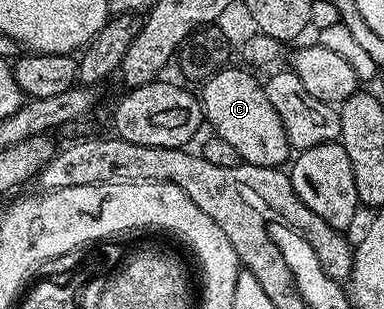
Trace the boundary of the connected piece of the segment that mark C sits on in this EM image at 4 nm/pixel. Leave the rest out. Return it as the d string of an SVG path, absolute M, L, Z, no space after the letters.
M238 69L222 70L202 83L201 101L206 125L215 129L212 130L214 137L229 140L229 145L246 165L282 167L293 154L285 136L285 124L281 124L281 116L277 116L273 104L269 104L264 83L258 82L250 69Z

